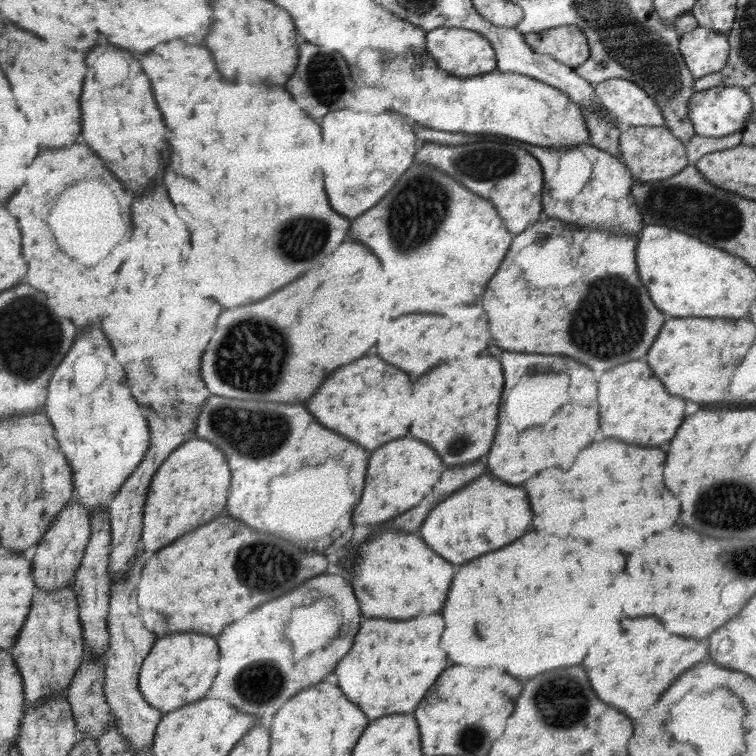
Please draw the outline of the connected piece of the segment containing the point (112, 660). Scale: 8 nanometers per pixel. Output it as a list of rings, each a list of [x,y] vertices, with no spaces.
[[[141,547],[135,561],[131,563],[130,570],[123,577],[112,582],[108,616],[110,643],[109,650],[104,654],[107,659],[105,693],[107,693],[107,703],[111,705],[112,719],[115,719],[115,723],[127,737],[127,743],[131,743],[131,749],[135,751],[153,748],[153,741],[163,718],[163,713],[145,700],[140,689],[140,672],[145,662],[143,658],[147,658],[153,644],[157,642],[157,636],[145,628],[137,604],[137,588],[145,566],[145,562],[141,562],[145,558],[143,554],[145,552]]]

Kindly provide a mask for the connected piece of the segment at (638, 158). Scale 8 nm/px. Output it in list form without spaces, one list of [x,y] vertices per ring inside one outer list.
[[[664,126],[623,127],[619,138],[619,153],[619,160],[632,172],[633,179],[643,182],[669,178],[687,165],[684,145]]]

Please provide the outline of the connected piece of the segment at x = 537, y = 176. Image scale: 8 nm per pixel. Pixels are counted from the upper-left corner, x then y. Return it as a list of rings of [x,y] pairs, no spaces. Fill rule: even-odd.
[[[420,141],[415,163],[425,162],[441,168],[443,172],[449,172],[449,176],[461,180],[461,184],[473,188],[473,192],[477,192],[479,196],[485,196],[493,201],[511,232],[521,234],[529,224],[535,224],[544,217],[543,202],[541,202],[545,188],[544,170],[540,160],[523,148],[499,142],[479,142],[459,148],[459,146],[437,146],[431,142]],[[515,154],[517,154],[517,166],[515,166]]]

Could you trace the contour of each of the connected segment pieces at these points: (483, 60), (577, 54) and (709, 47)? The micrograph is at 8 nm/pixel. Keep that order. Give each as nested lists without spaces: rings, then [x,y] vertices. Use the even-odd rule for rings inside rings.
[[[436,28],[427,33],[428,49],[439,67],[458,77],[474,77],[496,71],[496,49],[483,34],[466,28]]]
[[[564,25],[525,35],[527,43],[538,53],[545,53],[573,69],[582,67],[591,55],[589,37],[577,25]]]
[[[697,26],[679,35],[677,48],[696,80],[723,68],[728,55],[728,40],[723,33]]]

